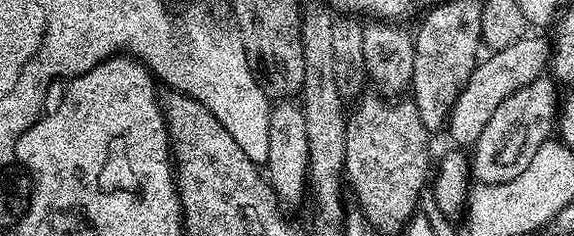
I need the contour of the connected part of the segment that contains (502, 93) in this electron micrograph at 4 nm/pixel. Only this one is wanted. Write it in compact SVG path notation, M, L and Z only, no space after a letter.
M533 35L523 36L521 41L514 42L506 49L490 52L482 58L475 66L473 73L468 77L466 85L459 90L455 103L448 115L447 134L456 142L459 147L471 147L481 135L493 112L517 89L542 78L548 63L553 47L550 40Z

